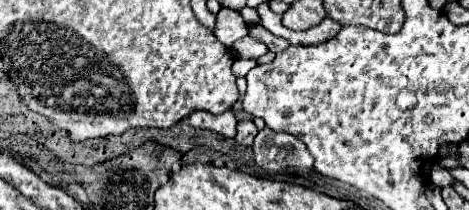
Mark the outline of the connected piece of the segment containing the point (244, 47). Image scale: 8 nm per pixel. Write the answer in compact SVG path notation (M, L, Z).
M249 34L243 36L241 40L237 40L231 48L239 58L253 58L253 60L257 60L261 54L267 52L267 46Z

